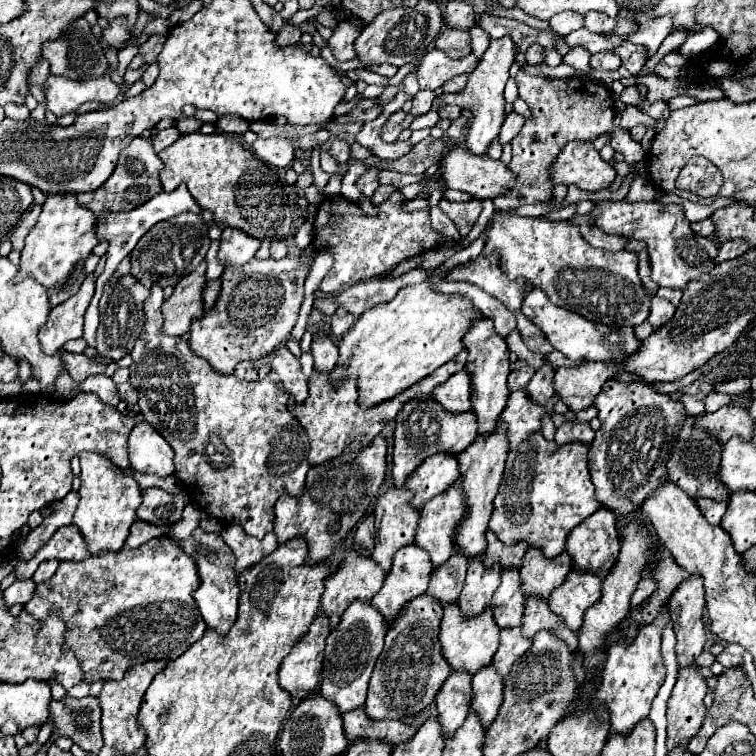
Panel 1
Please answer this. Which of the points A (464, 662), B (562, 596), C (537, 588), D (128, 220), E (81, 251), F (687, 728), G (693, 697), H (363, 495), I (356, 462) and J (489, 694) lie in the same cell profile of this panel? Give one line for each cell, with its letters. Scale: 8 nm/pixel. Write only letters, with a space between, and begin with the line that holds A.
A
B
C
D
E
F G
H I
J

